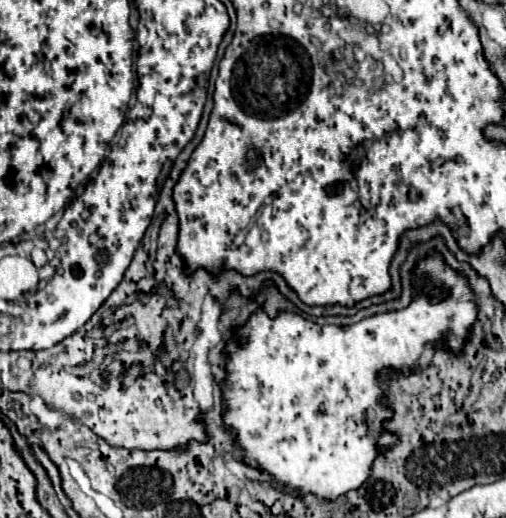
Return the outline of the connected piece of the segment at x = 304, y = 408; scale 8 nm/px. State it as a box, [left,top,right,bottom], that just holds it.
[223,254,477,500]

